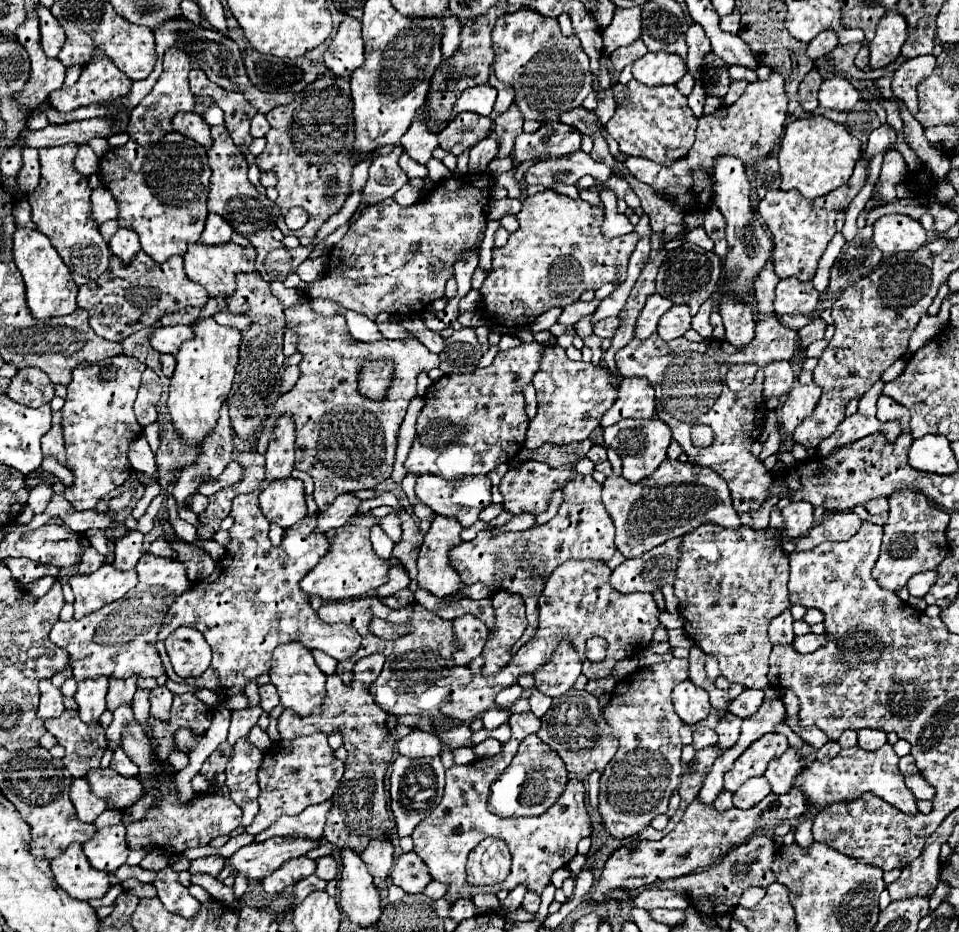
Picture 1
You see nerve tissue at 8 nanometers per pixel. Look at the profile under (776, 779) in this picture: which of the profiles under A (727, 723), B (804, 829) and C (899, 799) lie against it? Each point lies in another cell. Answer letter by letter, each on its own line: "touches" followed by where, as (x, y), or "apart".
A: apart
B: apart
C: touches (796, 777)

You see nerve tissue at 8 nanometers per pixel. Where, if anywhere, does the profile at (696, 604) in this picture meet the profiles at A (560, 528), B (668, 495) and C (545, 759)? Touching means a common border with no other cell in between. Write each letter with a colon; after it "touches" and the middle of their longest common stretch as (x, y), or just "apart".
A: apart
B: touches (712, 523)
C: apart

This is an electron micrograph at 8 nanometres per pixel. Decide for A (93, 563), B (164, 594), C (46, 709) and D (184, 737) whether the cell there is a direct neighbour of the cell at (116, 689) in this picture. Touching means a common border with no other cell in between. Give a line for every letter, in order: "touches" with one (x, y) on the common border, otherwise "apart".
A: apart
B: touches (124, 678)
C: apart
D: apart

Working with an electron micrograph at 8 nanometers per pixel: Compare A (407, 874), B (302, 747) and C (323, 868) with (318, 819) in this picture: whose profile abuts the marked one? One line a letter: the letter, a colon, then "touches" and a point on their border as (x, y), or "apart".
A: apart
B: touches (292, 815)
C: apart

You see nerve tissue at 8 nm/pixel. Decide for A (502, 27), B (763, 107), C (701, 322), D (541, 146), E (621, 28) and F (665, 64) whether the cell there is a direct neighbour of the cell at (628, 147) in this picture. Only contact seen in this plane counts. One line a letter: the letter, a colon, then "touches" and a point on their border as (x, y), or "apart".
A: apart
B: touches (672, 162)
C: apart
D: apart
E: apart
F: touches (651, 85)

